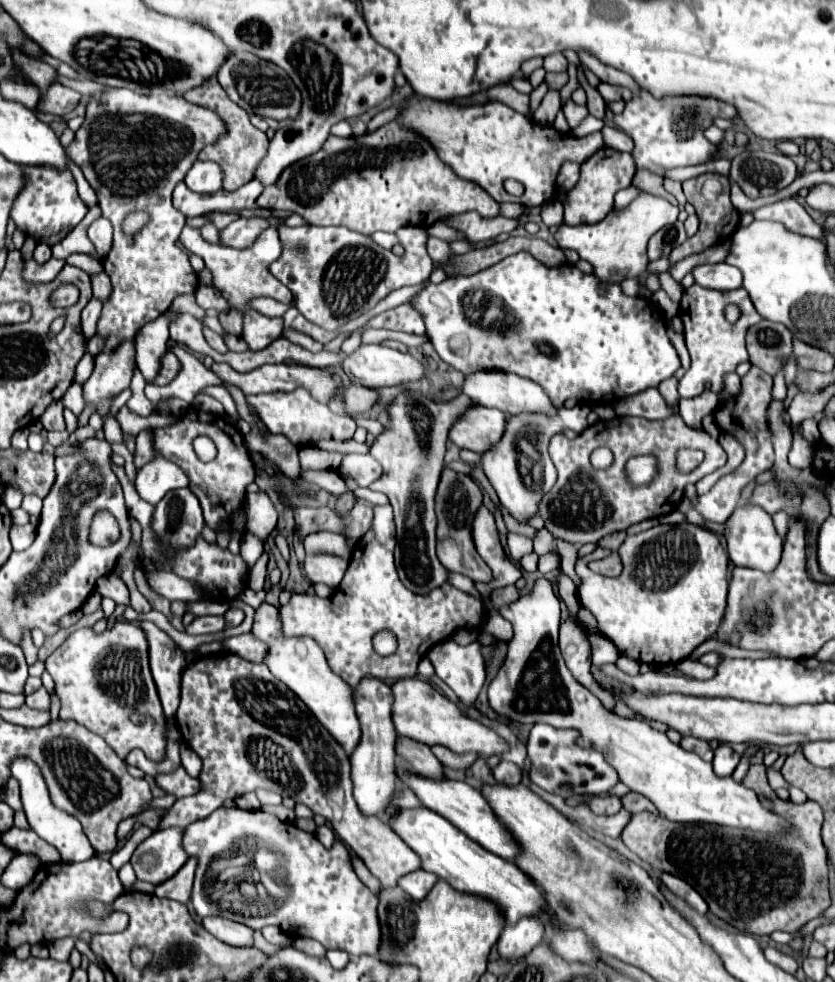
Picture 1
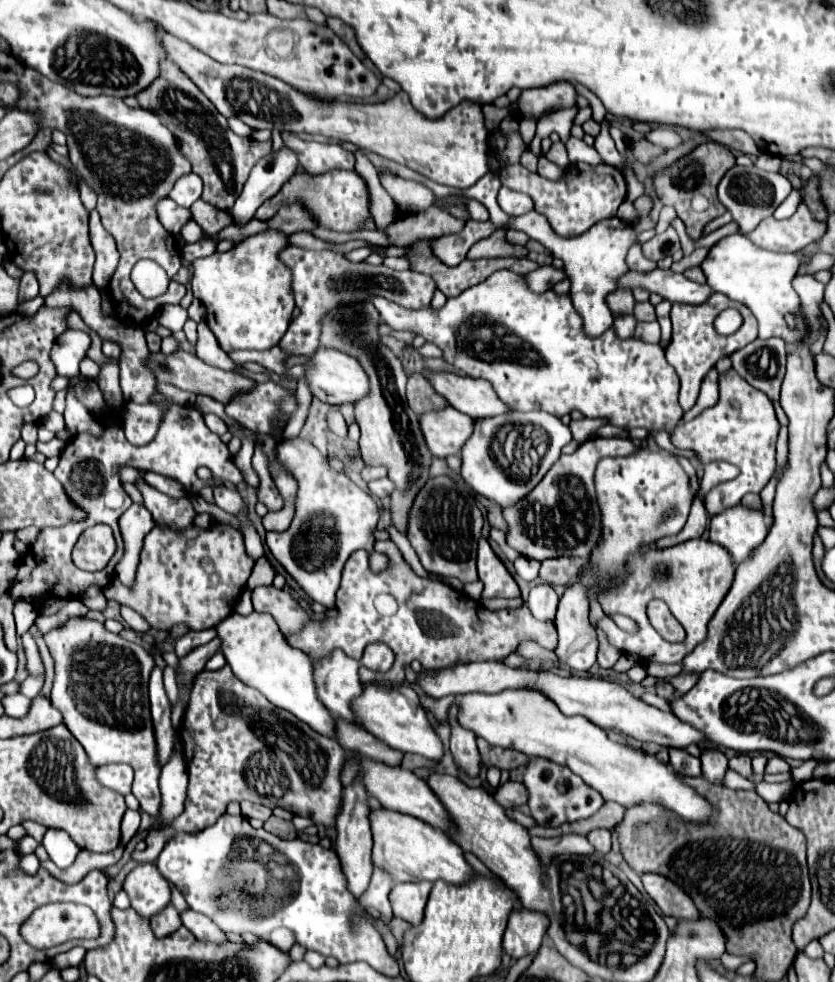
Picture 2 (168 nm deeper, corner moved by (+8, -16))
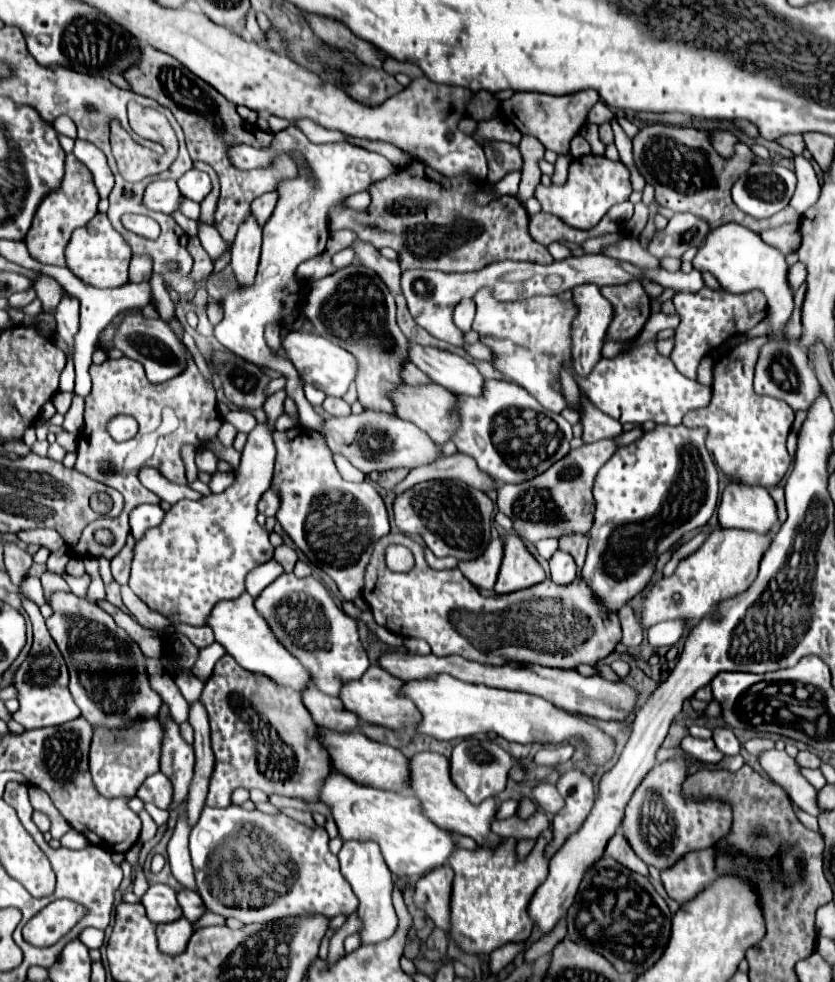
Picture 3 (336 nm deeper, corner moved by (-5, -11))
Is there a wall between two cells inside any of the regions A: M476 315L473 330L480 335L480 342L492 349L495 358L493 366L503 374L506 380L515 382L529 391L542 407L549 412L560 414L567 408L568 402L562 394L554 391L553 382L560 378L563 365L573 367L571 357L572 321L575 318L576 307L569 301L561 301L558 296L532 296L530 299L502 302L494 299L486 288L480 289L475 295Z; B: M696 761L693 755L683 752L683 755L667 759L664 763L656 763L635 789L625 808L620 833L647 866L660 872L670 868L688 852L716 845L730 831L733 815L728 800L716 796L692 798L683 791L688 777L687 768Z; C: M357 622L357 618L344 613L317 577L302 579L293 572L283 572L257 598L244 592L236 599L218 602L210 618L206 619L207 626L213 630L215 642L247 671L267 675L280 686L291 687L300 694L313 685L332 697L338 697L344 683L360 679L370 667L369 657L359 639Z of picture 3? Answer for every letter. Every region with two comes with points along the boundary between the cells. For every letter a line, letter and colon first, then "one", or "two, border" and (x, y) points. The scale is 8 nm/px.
A: one
B: one
C: two, border (254, 598), (256, 611), (265, 620), (272, 634), (302, 664), (313, 684)

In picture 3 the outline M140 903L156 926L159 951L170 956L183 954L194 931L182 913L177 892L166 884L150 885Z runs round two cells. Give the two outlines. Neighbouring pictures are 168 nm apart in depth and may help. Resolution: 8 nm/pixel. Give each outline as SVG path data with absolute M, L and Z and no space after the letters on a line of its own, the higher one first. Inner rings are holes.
M166 884L150 885L140 903L147 918L155 926L184 917L177 900L177 892Z
M186 917L157 925L156 937L159 951L170 956L183 954L193 932L192 924Z

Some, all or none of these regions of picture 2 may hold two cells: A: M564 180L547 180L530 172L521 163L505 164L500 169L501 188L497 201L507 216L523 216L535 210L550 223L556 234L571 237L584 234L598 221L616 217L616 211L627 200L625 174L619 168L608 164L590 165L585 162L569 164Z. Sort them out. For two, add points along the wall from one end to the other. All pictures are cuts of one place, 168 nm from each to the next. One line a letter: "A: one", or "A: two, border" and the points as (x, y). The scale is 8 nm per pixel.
A: two, border (502, 185), (527, 194), (533, 201), (534, 209)

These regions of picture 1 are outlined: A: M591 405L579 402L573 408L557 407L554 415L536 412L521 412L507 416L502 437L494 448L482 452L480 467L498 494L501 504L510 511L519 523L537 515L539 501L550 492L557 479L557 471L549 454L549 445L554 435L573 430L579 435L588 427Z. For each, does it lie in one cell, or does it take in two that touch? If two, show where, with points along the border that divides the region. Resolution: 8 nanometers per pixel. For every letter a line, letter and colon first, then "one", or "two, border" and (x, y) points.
A: one

